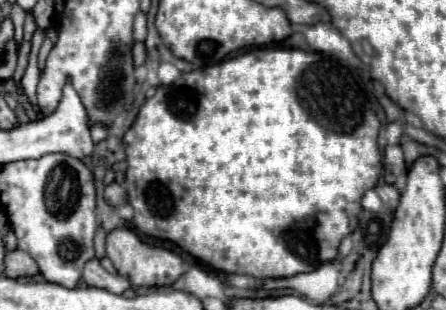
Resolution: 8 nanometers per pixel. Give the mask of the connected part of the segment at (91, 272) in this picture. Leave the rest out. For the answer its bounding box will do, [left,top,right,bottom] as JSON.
[82,259,116,293]

